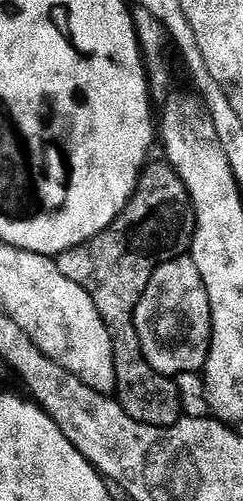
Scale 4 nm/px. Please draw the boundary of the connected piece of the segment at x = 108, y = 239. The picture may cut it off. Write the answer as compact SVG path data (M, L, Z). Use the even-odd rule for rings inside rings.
M153 160L145 165L140 175L140 183L136 187L136 194L128 200L127 207L121 211L110 223L106 231L102 231L94 239L74 247L70 251L55 258L58 271L66 275L66 279L74 279L78 287L82 287L94 299L94 307L98 311L112 336L112 354L114 355L114 371L116 372L116 393L120 406L138 423L146 423L150 427L168 429L178 424L181 419L180 400L176 386L169 378L156 373L148 365L148 360L140 350L140 340L136 334L134 314L136 307L150 279L154 275L157 265L164 265L176 257L183 257L189 252L192 236L196 233L196 213L192 209L192 201L188 198L184 184L175 169L163 160Z

